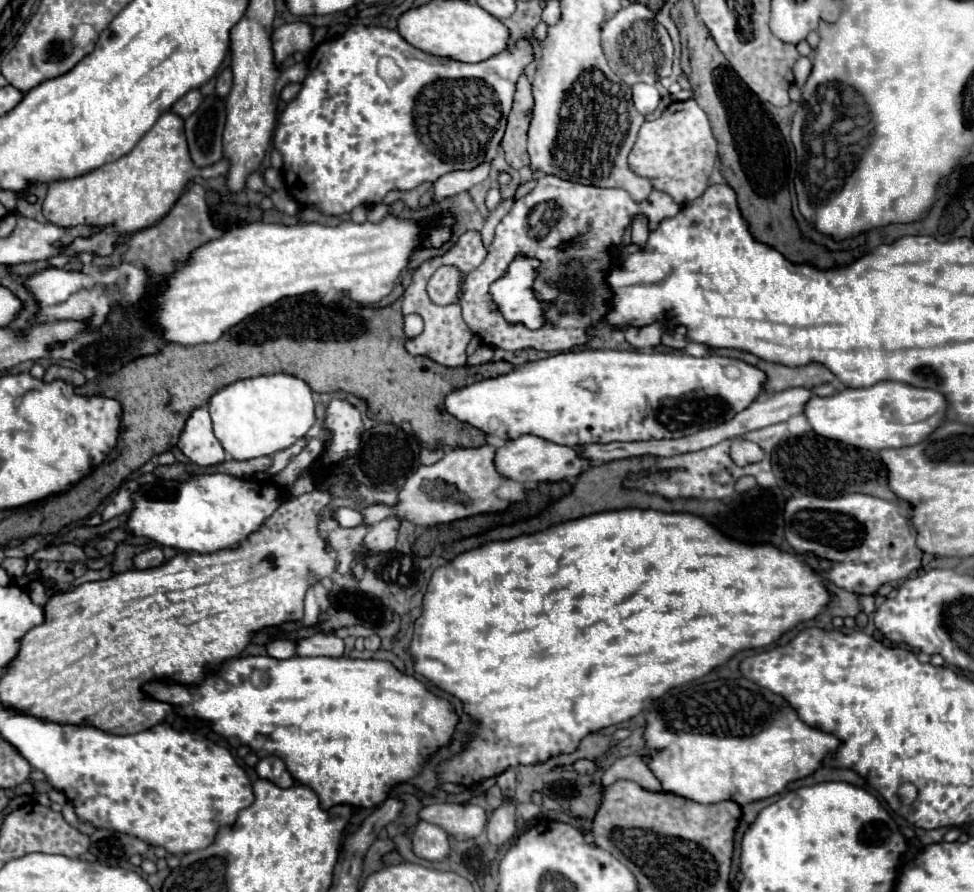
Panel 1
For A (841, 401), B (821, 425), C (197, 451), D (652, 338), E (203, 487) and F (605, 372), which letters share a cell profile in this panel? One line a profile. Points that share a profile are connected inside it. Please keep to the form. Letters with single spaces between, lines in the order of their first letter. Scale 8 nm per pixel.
A B
C
D
E
F

